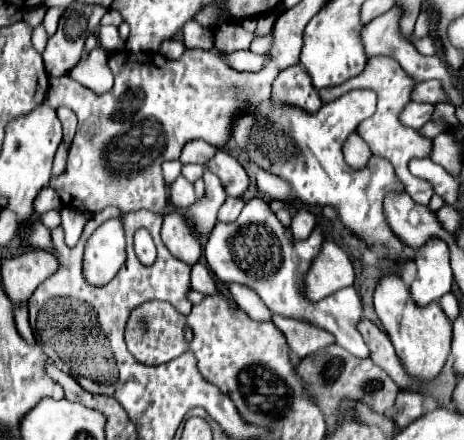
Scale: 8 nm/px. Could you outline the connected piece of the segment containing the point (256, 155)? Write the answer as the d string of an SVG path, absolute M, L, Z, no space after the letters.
M351 90L331 104L325 104L317 114L309 114L293 104L273 104L271 100L265 100L255 112L243 112L235 118L231 140L235 142L235 152L243 160L287 180L297 200L305 204L331 204L339 208L341 220L351 222L345 224L345 228L363 238L369 246L389 246L385 256L409 260L403 254L403 242L395 238L383 214L383 196L387 192L403 190L403 186L395 180L391 162L371 156L363 170L355 170L345 164L341 152L345 138L357 130L361 120L375 112L375 104L377 96L373 90Z

